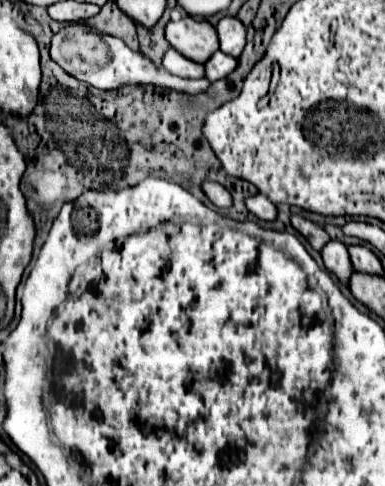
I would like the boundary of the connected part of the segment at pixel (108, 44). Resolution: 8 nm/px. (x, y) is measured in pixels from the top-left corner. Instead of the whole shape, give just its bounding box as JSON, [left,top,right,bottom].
[51,22,209,92]

